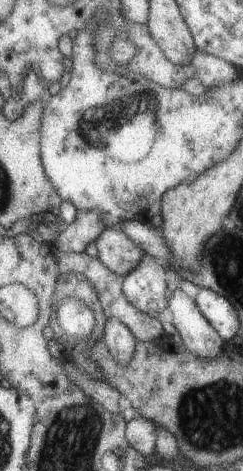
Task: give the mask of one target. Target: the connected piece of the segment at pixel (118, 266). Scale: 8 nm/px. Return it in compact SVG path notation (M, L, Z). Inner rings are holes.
M105 227L95 239L95 245L99 261L105 267L124 276L137 267L141 261L143 252L118 228Z

